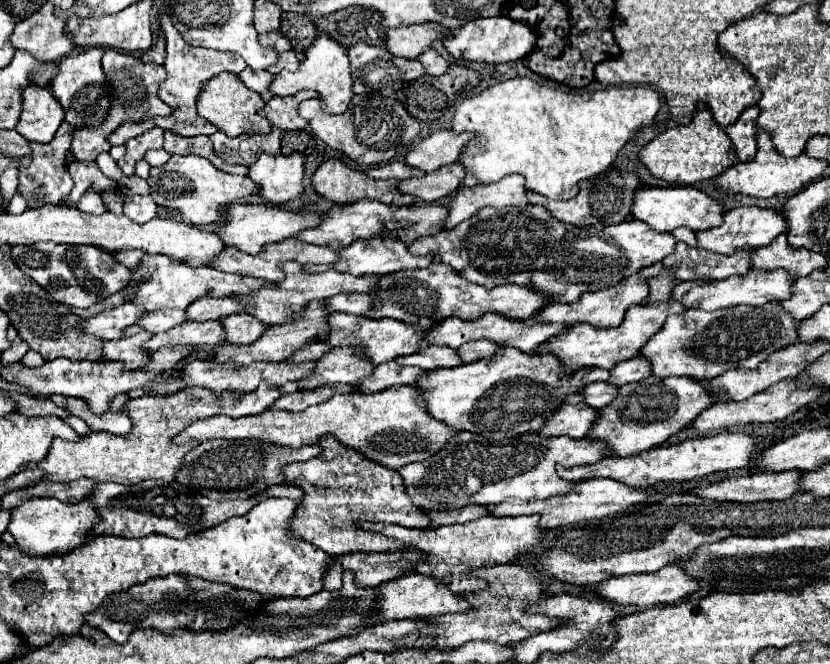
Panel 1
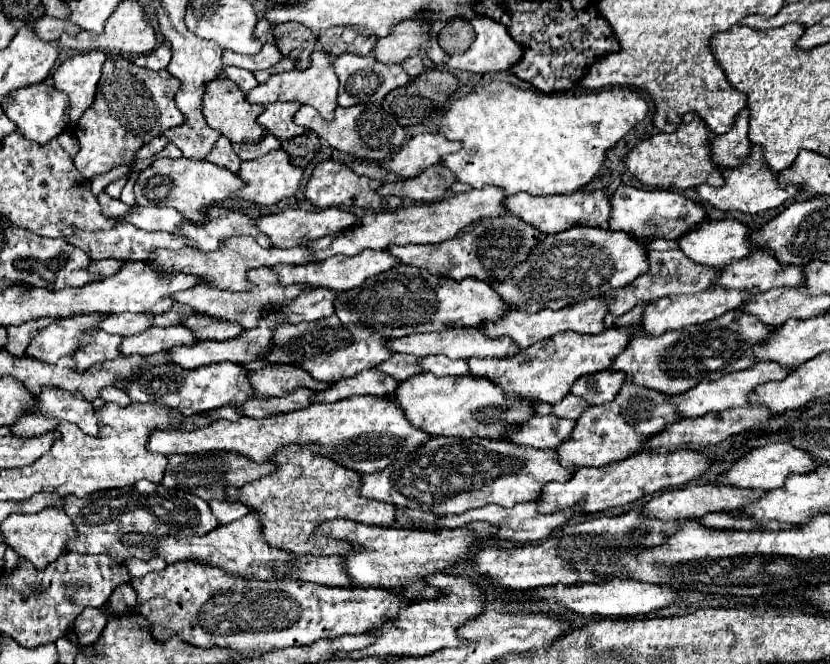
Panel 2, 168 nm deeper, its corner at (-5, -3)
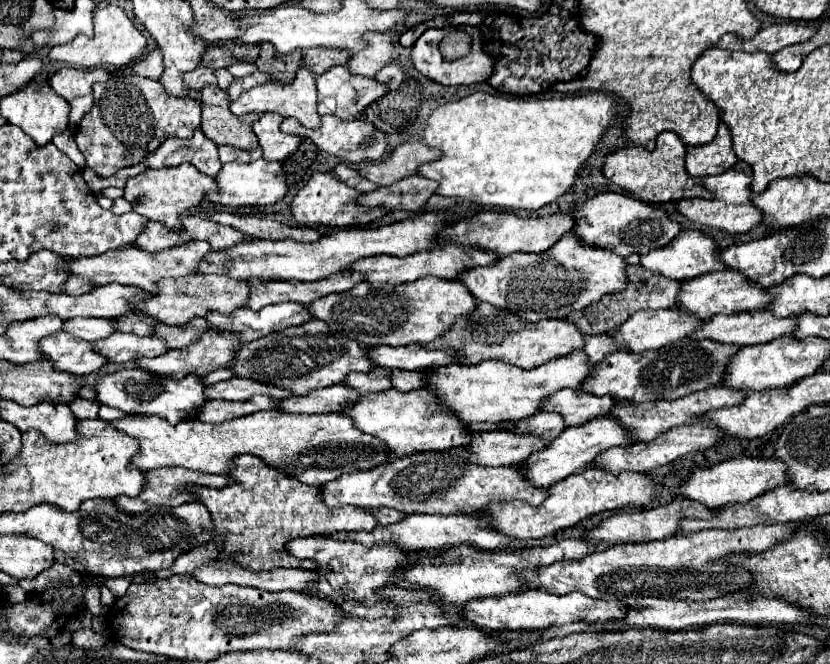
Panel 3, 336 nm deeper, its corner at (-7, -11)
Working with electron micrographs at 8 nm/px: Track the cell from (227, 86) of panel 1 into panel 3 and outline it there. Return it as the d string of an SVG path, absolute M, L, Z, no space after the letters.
M206 85L200 91L202 123L200 129L216 145L230 145L236 149L256 149L258 139L252 131L252 123L260 119L258 113L236 117L230 111L230 99L218 85Z

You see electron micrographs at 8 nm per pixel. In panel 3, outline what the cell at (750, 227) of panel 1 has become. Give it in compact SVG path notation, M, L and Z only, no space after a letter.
M694 229L682 231L672 243L668 243L668 247L662 247L662 249L642 255L640 263L654 273L660 273L660 275L666 275L666 277L678 279L678 281L726 269L720 259L720 247L714 241L714 237L710 237L708 233L702 233L702 231L694 231Z

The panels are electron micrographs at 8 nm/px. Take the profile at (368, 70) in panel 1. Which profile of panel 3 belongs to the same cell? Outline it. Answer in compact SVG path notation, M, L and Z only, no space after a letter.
M344 65L332 67L326 73L318 75L316 87L318 87L318 111L320 111L320 115L334 115L342 121L362 117L362 113L368 109L368 105L374 103L378 97L382 97L388 91L386 83L380 83L376 79L370 79L370 77L354 75Z

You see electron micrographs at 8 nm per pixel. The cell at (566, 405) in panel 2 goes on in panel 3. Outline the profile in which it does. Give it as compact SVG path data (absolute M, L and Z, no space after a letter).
M540 411L528 419L516 421L514 425L508 425L506 429L510 431L530 431L534 435L540 435L544 441L554 441L564 429L564 417L560 413L546 413Z

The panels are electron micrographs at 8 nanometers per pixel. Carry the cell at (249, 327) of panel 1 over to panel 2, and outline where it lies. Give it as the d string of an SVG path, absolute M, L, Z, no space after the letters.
M190 315L190 319L186 319L186 323L182 323L184 327L194 331L194 337L198 341L202 339L216 339L216 341L224 341L224 339L232 339L238 337L242 333L242 327L238 323L230 323L230 321L218 321L212 319L208 315Z

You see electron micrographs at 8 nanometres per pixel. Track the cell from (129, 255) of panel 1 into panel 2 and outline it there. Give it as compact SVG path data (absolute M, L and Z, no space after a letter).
M104 259L104 261L92 261L90 267L88 267L88 271L90 271L90 273L96 273L96 275L100 275L100 277L110 277L110 275L114 275L120 267L122 267L122 263L120 263L118 259Z

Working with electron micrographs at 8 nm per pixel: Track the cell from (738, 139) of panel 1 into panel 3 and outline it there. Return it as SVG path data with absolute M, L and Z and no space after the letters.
M720 123L718 135L712 143L690 147L686 155L686 171L692 177L708 177L720 175L728 171L738 161L732 149L732 135L726 123Z

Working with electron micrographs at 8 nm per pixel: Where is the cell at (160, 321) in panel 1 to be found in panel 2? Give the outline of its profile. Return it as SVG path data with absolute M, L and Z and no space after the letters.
M152 313L148 315L106 315L98 321L98 329L114 335L138 335L152 327Z

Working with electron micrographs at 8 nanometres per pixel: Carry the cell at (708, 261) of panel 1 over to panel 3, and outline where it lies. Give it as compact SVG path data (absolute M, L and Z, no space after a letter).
M628 265L626 273L628 273L628 287L620 295L604 295L604 299L600 299L598 303L592 303L590 307L586 307L584 311L580 311L576 315L570 315L568 321L576 323L584 335L610 333L612 329L620 327L620 323L624 323L636 311L672 309L678 303L678 295L680 295L680 287L682 287L680 281L668 279L660 273L652 273L652 271L644 269L642 265Z

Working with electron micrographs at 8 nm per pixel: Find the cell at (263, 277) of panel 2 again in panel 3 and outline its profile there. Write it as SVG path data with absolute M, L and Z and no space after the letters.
M198 275L196 279L164 279L160 291L144 303L146 315L156 315L158 321L180 325L190 323L194 317L206 317L210 311L220 311L222 315L234 313L238 307L248 303L248 283L242 279L232 279L228 275Z

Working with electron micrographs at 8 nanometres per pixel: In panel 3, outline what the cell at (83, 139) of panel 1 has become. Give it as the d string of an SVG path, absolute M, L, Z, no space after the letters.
M110 75L108 81L102 81L102 83L96 83L96 85L94 85L94 107L92 107L90 113L86 113L84 119L80 121L80 129L76 131L76 143L78 143L78 149L82 151L82 155L86 157L86 167L88 167L88 169L96 171L100 177L112 177L118 169L138 165L140 159L144 159L144 157L148 157L150 153L154 153L154 151L160 147L160 143L162 143L164 139L168 139L168 137L182 137L182 139L190 137L198 125L200 125L200 103L198 103L198 101L194 101L194 99L190 99L190 97L172 97L172 95L166 93L166 89L162 87L162 83L160 83L160 81L154 81L154 79L144 79L144 77L138 77L138 75Z

